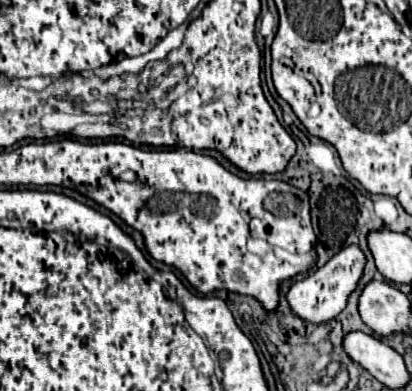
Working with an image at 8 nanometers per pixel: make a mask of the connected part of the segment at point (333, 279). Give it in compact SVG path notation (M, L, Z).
M358 246L340 250L322 268L318 268L316 272L306 276L304 280L298 280L290 286L290 290L286 294L286 300L292 308L292 312L298 318L302 318L306 322L312 322L312 324L322 324L322 322L328 322L328 320L336 318L346 306L348 294L356 288L356 284L362 276L362 270L364 270L364 262L366 262L366 258L358 250Z

